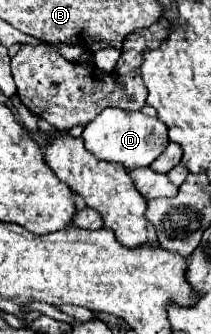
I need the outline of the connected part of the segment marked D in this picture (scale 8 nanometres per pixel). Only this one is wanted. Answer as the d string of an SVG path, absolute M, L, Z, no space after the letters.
M104 109L94 121L84 127L82 133L82 139L90 153L94 153L98 159L120 163L126 169L150 165L166 149L164 137L168 137L168 127L158 117L146 117L140 111L124 109Z

